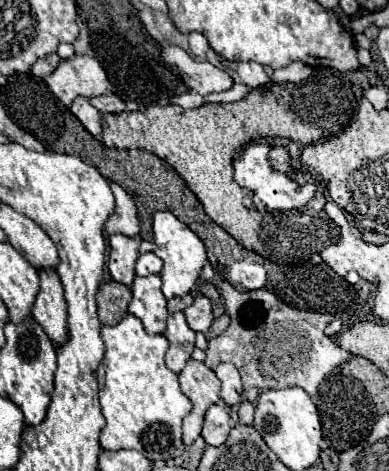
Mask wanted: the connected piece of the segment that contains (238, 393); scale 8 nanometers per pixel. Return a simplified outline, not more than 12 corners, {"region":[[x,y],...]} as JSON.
{"region":[[220,364],[222,400],[228,406],[242,402],[242,380],[234,364]]}

